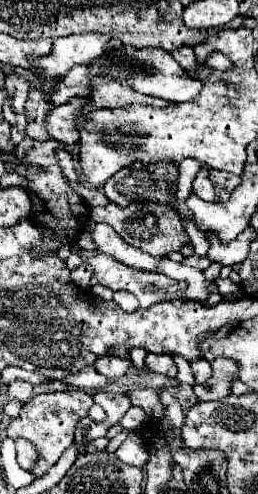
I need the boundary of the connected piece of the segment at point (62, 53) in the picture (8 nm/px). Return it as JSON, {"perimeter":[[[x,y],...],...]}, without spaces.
{"perimeter":[[[82,33],[82,35],[68,35],[54,39],[54,47],[50,55],[38,57],[34,61],[36,67],[42,67],[44,79],[40,81],[42,91],[48,93],[50,87],[58,77],[68,73],[76,63],[90,63],[104,55],[106,43],[110,41],[108,35],[102,33]]]}

